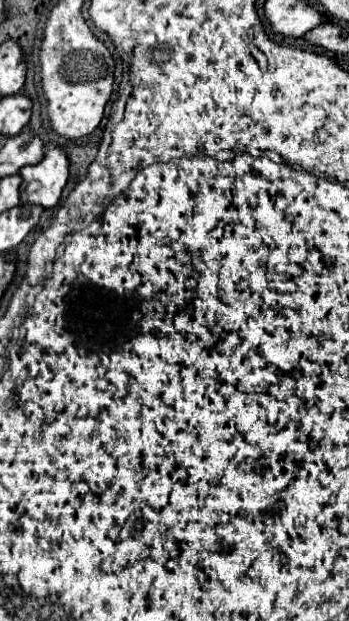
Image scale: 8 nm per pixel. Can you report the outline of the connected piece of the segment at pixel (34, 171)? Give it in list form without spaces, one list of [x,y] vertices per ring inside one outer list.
[[[56,147],[50,149],[44,159],[36,165],[26,165],[20,169],[20,175],[24,177],[24,193],[22,201],[26,203],[38,203],[44,209],[54,207],[60,201],[62,189],[68,181],[70,161],[64,149]]]

